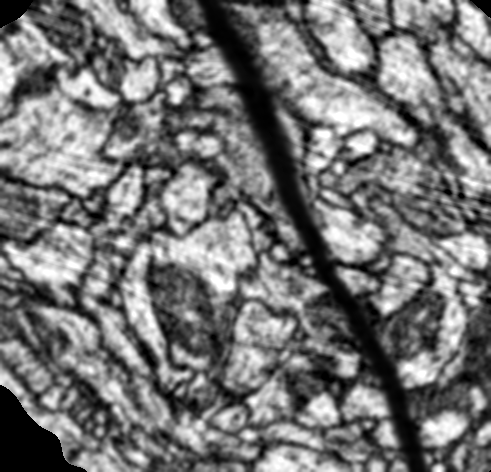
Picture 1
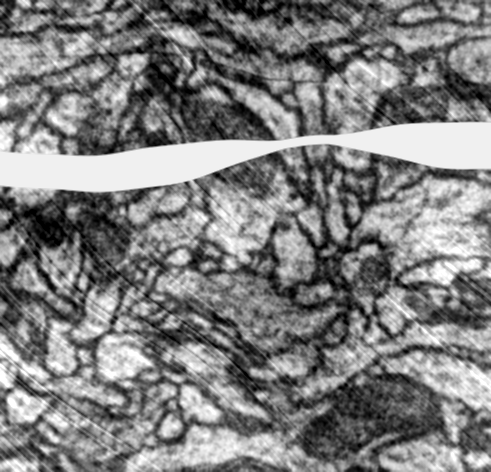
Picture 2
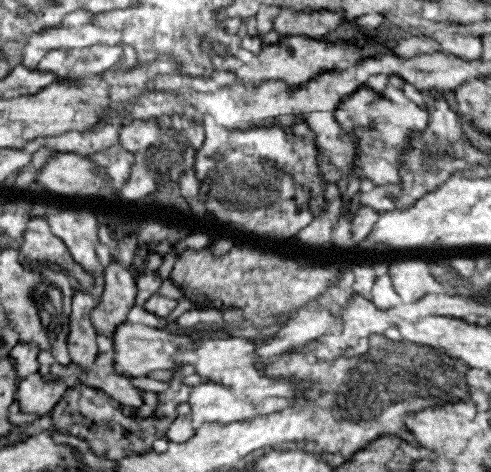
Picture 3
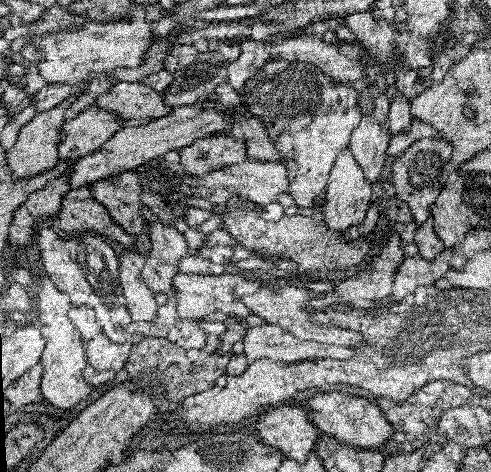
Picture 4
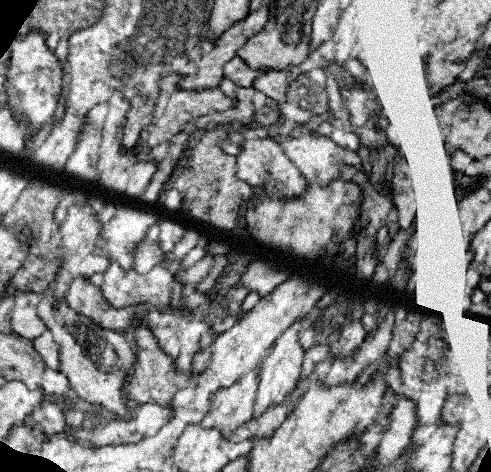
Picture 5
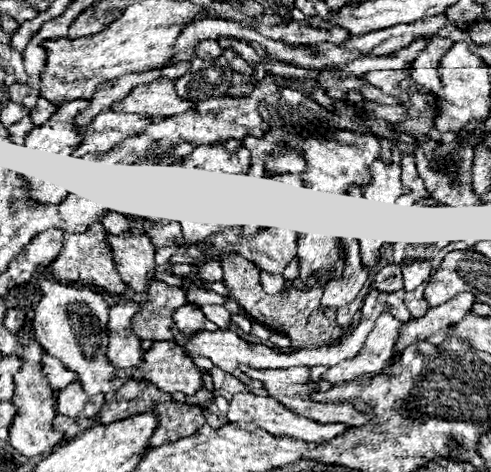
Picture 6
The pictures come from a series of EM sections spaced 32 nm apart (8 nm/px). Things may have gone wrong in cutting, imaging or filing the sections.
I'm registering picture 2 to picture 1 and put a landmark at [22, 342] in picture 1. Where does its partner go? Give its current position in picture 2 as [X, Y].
[321, 1]

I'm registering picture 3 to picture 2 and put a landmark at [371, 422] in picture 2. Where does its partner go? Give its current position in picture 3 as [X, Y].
[391, 385]

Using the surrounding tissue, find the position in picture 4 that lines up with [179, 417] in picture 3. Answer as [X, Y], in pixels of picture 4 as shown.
[233, 355]

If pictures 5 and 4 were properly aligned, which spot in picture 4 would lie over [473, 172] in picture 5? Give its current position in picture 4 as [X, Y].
[395, 0]

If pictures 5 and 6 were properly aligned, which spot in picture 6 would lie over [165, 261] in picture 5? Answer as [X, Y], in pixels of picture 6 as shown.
[189, 301]

